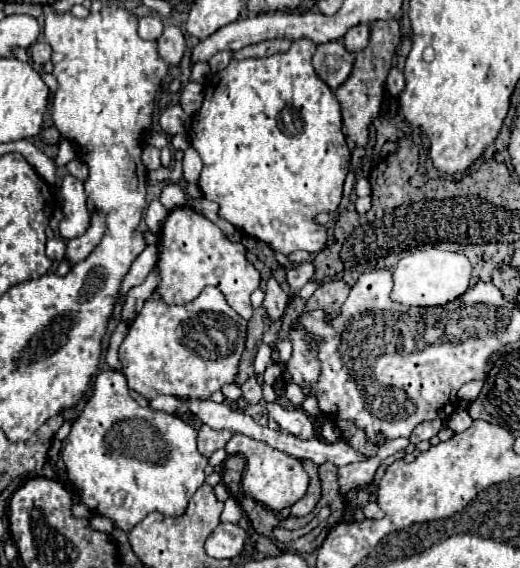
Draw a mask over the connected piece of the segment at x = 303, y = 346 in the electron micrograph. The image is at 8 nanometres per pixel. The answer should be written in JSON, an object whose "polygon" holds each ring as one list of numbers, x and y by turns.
{"polygon":[[299,318,293,320,287,338,293,344,293,354,287,362,287,370,283,376,285,380,301,386,305,396,313,396,311,386,319,380,319,372,321,372,321,360,317,358,317,350,313,348,313,342,319,342,321,338,309,336,303,324,299,322]]}

